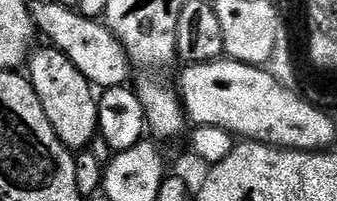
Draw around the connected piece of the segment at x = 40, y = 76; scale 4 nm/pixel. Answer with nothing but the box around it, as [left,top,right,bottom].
[29,48,99,152]

